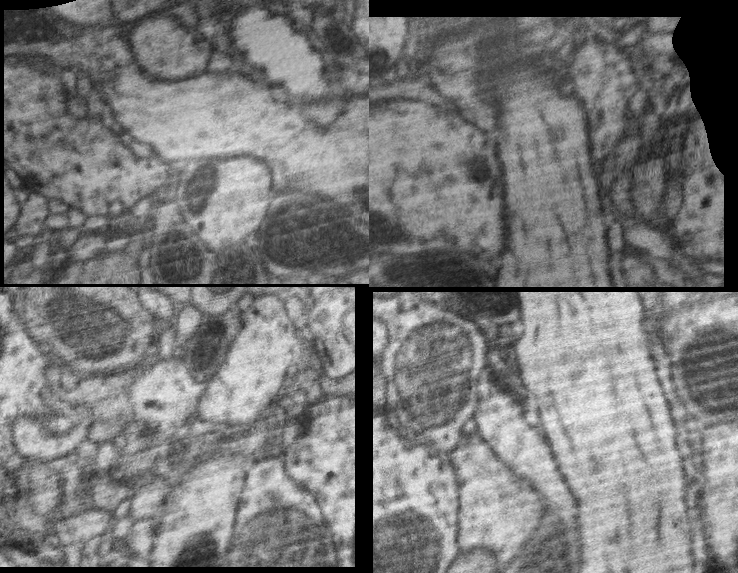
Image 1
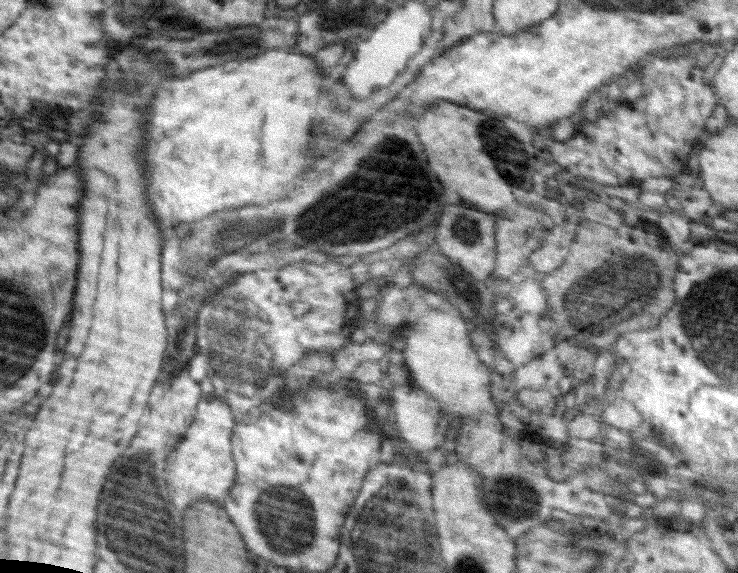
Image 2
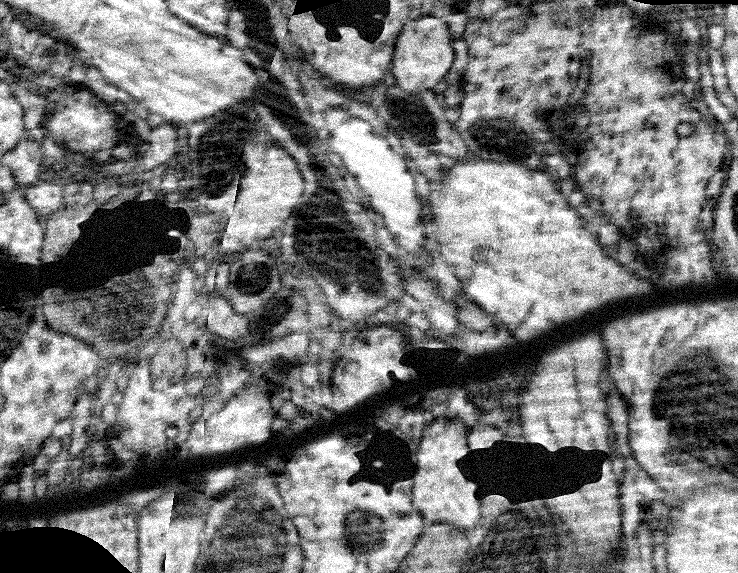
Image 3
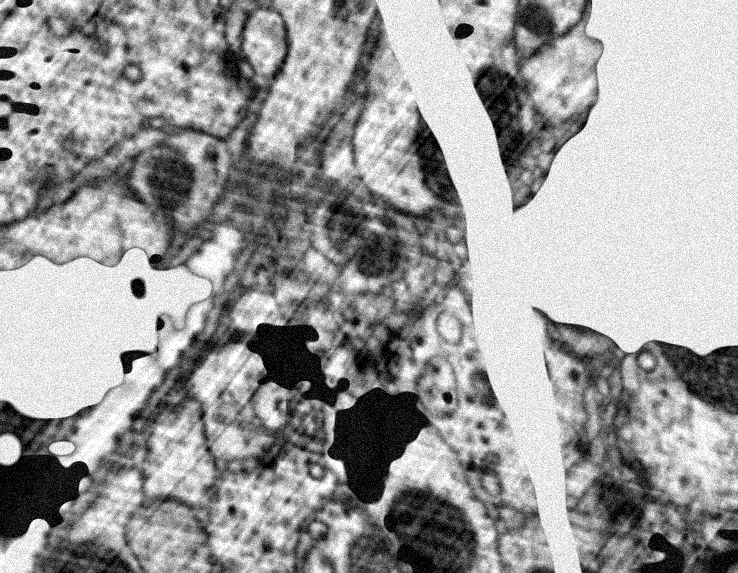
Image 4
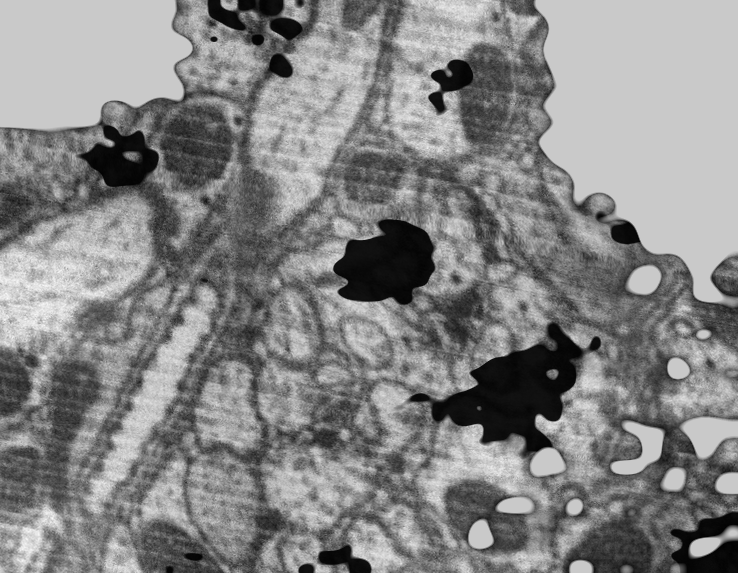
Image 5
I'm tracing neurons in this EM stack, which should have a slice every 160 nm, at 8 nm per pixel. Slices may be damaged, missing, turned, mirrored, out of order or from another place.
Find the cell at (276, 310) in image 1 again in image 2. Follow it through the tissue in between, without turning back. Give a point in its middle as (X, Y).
(440, 350)

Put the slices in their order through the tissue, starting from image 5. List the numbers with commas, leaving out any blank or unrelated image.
5, 4, 3, 2, 1

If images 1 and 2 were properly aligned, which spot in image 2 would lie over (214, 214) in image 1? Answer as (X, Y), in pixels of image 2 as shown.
(492, 179)

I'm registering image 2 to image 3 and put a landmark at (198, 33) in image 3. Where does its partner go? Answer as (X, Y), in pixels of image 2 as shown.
(526, 28)

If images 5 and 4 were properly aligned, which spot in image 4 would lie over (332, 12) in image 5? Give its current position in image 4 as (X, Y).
(309, 32)

